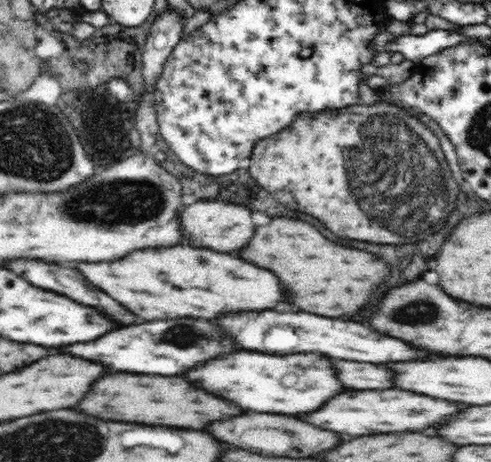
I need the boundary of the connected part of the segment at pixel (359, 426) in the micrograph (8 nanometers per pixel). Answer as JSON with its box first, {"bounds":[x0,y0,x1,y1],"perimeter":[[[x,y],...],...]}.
{"bounds":[307,390,459,436],"perimeter":[[[365,390],[365,392],[349,392],[335,396],[329,404],[321,410],[307,414],[307,422],[333,430],[339,434],[351,436],[371,436],[375,432],[423,432],[431,428],[431,424],[443,424],[443,420],[451,420],[459,412],[459,404],[447,400],[435,400],[431,396],[419,396],[413,392],[399,392],[393,390]]]}

